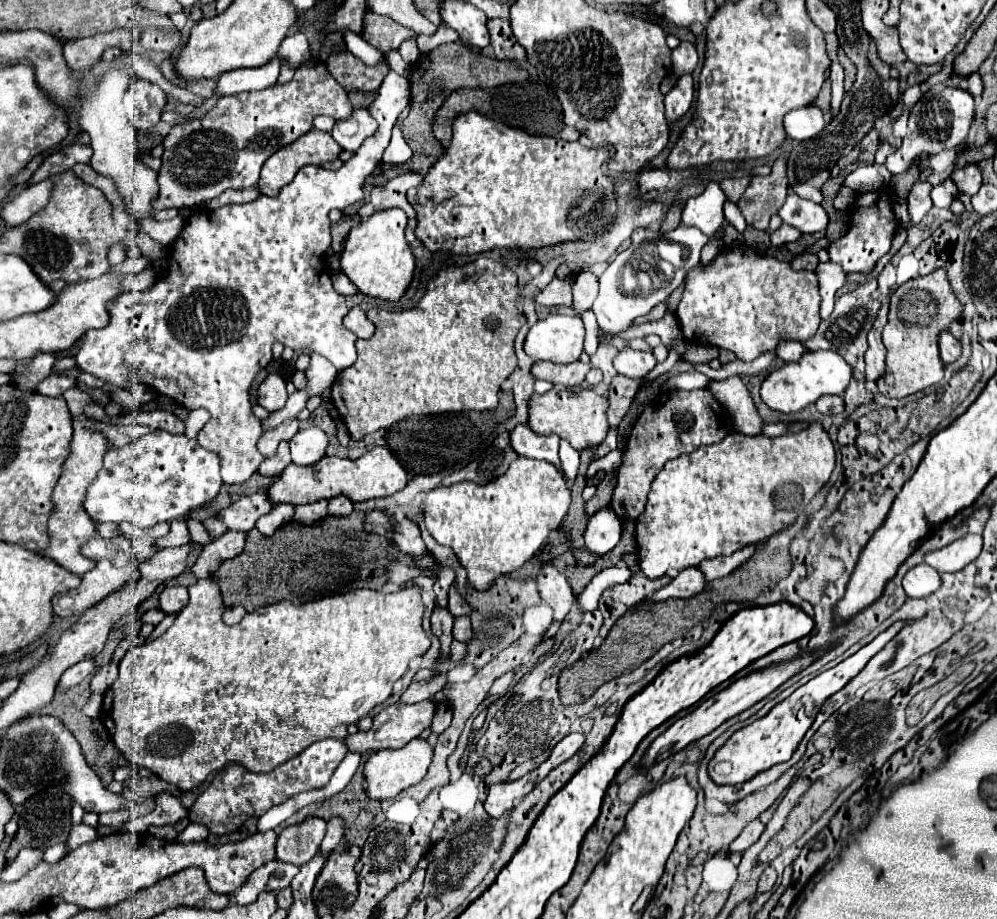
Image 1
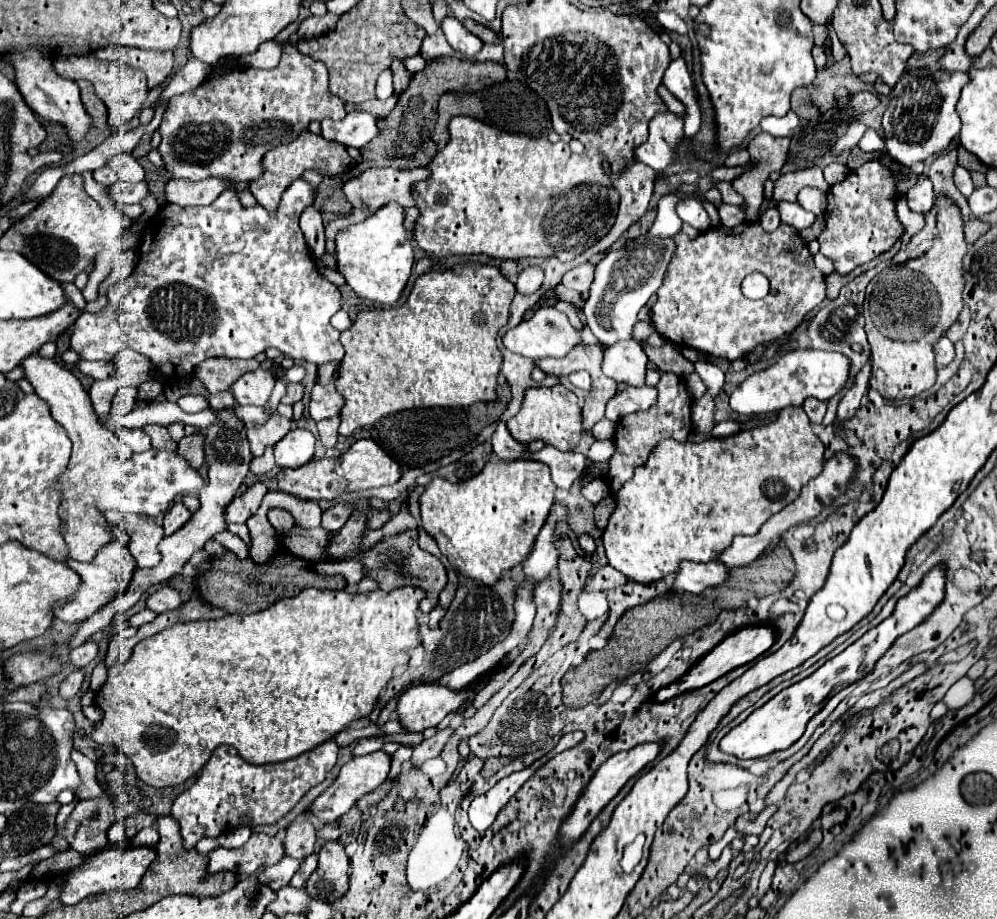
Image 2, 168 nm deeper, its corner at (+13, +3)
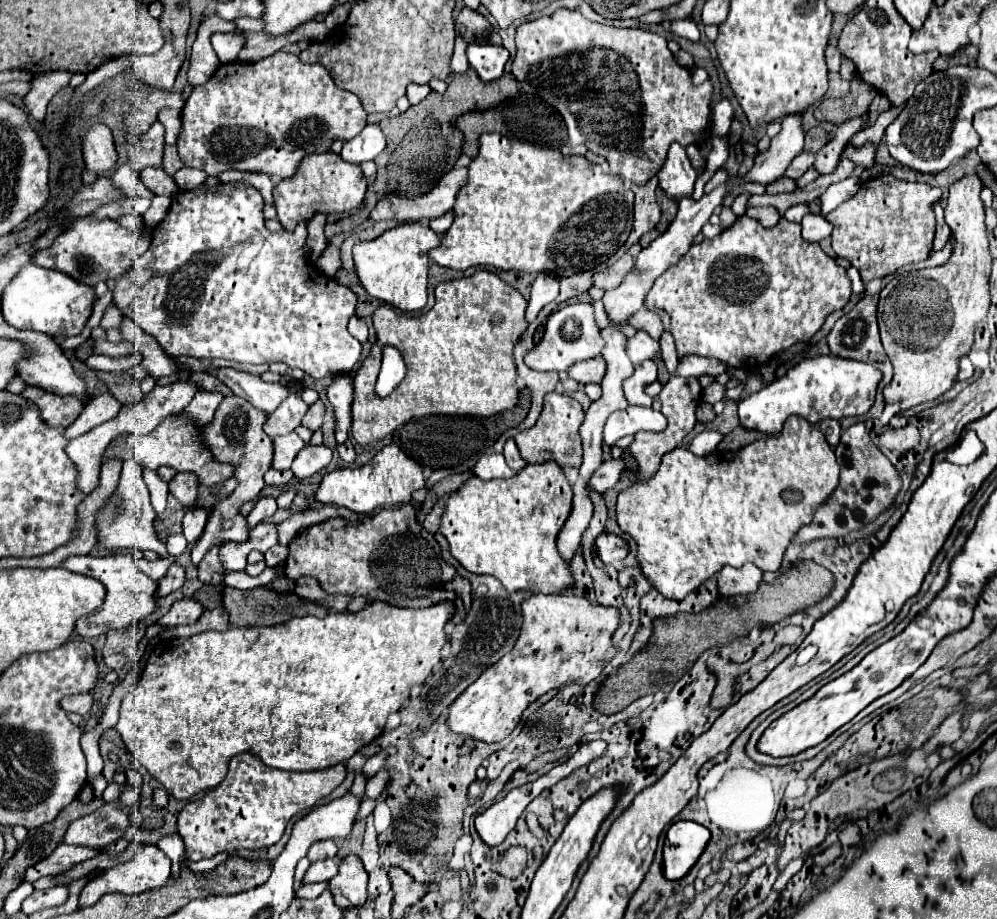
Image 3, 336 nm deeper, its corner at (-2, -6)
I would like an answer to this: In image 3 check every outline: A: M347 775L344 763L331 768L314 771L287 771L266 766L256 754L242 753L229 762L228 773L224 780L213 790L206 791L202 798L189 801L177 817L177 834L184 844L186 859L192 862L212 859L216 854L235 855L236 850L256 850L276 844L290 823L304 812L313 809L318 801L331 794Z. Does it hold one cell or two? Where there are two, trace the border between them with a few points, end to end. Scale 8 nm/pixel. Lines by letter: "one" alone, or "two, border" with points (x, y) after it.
A: one

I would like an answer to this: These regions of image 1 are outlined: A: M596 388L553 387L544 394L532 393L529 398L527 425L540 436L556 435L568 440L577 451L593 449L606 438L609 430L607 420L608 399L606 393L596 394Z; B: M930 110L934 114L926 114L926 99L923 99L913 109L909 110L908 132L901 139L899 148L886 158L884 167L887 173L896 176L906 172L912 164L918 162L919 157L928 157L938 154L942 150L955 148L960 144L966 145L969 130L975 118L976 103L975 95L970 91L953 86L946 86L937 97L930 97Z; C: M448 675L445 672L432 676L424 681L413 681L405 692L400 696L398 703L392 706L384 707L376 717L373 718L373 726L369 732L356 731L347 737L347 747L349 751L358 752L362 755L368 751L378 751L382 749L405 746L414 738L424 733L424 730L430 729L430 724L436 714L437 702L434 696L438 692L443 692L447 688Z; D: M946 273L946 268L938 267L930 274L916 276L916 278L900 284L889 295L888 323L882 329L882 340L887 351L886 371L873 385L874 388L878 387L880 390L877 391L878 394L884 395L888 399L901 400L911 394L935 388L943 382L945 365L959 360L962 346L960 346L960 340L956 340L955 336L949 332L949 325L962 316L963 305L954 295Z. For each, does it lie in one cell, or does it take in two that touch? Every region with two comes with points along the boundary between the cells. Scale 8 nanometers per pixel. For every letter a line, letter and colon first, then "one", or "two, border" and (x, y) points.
A: one
B: one
C: two, border (432, 699), (422, 699), (415, 703), (399, 702)
D: two, border (948, 331), (944, 329), (938, 337), (939, 356), (944, 365)

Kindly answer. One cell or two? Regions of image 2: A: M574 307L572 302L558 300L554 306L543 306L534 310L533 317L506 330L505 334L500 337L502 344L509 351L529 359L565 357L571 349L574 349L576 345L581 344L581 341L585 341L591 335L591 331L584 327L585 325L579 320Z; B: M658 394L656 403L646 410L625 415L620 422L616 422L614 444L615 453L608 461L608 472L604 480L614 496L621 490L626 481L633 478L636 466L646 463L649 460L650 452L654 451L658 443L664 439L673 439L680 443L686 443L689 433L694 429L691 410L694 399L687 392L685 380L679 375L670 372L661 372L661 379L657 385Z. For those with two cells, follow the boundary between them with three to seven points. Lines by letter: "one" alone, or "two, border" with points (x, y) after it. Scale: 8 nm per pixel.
A: two, border (554, 305), (567, 316), (568, 321), (577, 330), (584, 327)
B: one

